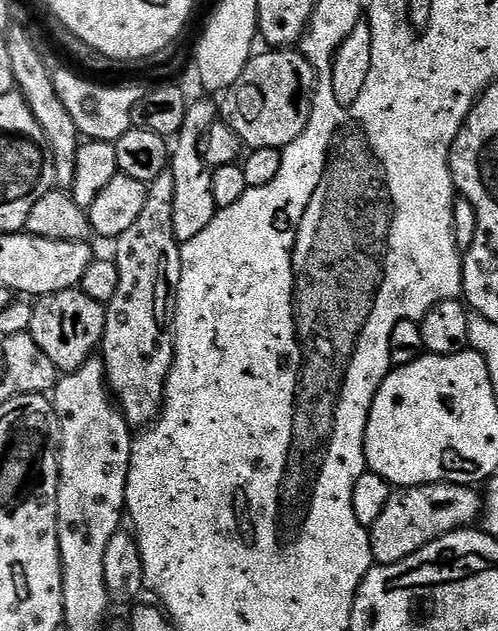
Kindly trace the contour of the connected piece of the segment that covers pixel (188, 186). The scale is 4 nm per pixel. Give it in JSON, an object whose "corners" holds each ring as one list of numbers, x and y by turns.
{"corners":[[193,100,186,111,186,119,180,132,174,138,170,149,170,172,174,175,174,235,177,242,183,243,194,239,202,232,210,219,214,219,217,207,212,190,212,174,204,164,199,149,200,138,207,134,209,127,218,119,218,109,208,101]]}

